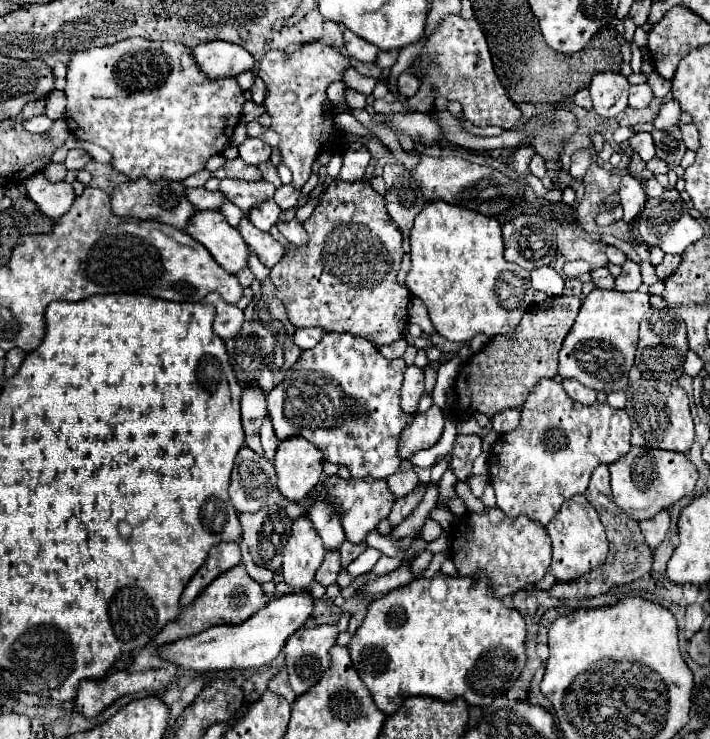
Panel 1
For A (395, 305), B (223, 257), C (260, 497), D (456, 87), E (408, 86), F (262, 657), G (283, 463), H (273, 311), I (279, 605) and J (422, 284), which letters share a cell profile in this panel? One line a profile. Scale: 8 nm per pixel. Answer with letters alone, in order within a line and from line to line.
A
B
C
D
E
F I
G
H
J

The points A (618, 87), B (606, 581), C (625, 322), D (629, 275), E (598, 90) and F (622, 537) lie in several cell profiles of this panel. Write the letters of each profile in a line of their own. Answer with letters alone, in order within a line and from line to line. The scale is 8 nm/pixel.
A E
B F
C
D

